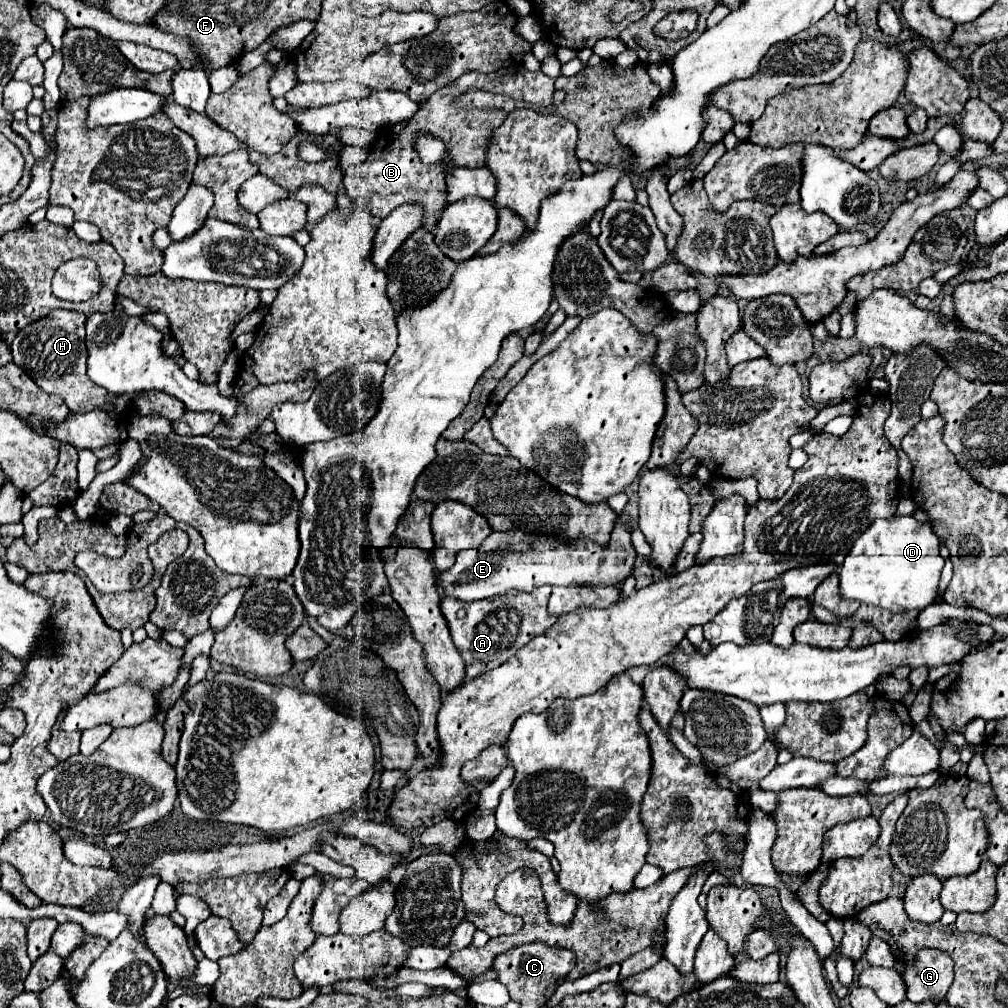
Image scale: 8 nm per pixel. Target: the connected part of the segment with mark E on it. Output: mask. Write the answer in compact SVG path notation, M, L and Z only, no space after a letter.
M505 531L491 533L479 549L461 551L451 569L435 573L435 583L443 589L445 595L461 601L503 595L509 589L529 593L541 585L621 585L625 577L633 571L635 555L635 549L613 551L609 547L601 547L589 541L559 545L551 549L551 541L547 537L523 531Z

